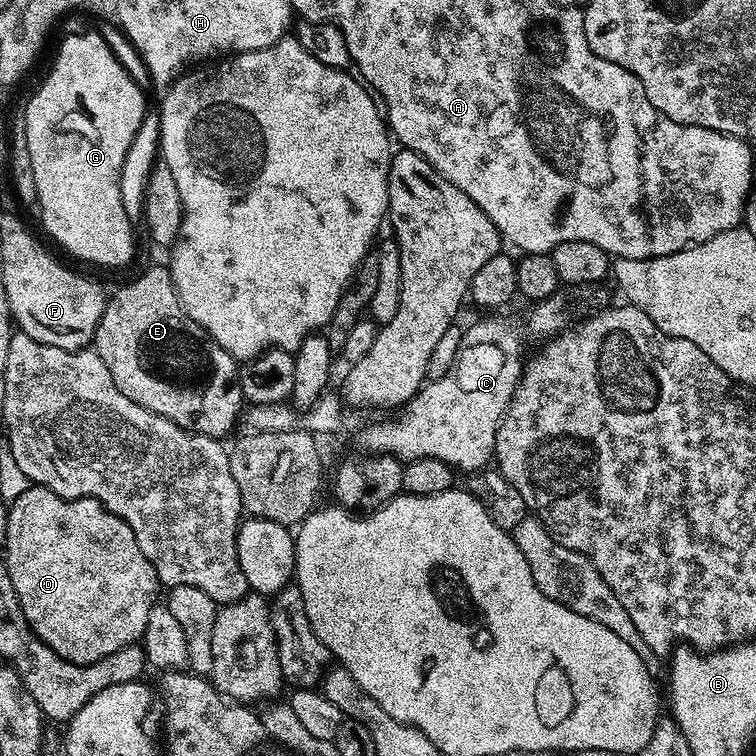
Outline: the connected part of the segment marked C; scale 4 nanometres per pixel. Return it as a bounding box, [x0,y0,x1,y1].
[360,320,526,474]

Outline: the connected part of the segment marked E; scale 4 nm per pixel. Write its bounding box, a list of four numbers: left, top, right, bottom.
[94,267,246,438]

